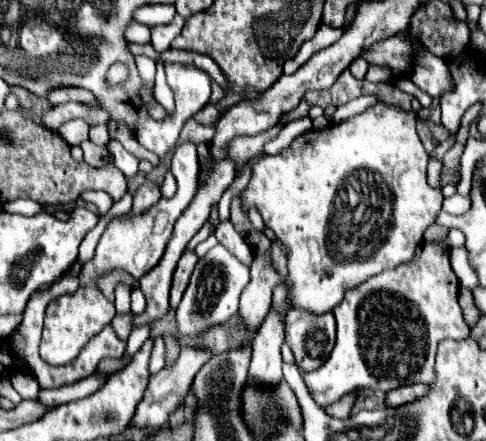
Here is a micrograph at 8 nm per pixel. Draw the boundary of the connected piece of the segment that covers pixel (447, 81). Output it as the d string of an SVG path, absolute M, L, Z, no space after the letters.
M420 50L420 64L416 64L416 72L412 72L410 80L434 96L442 96L454 88L454 80L446 62L428 50Z

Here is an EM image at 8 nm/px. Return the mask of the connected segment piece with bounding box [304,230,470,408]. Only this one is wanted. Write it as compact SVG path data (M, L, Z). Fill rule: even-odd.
M450 230L444 242L422 242L422 248L418 248L410 262L404 262L394 270L384 270L346 292L344 300L334 308L338 340L330 358L318 370L304 374L304 384L320 408L326 408L328 404L340 400L344 394L360 388L390 392L392 388L404 386L408 382L430 384L434 376L434 356L438 342L444 338L462 340L470 336L470 328L464 322L462 310L458 306L458 278L448 260L450 246L464 246L464 234L460 230ZM372 342L376 342L378 348L370 350Z

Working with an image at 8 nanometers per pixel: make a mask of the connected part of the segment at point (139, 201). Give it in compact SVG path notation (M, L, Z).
M144 184L136 196L134 196L134 208L132 212L144 212L144 208L156 204L156 200L160 198L160 190L154 184Z

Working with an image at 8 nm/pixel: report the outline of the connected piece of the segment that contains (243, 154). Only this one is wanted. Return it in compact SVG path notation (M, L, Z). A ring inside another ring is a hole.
M282 124L280 126L274 126L262 134L256 134L256 136L242 136L240 140L232 140L232 144L228 146L228 158L236 160L238 164L238 172L242 168L242 164L246 164L248 160L256 158L256 156L262 156L262 146L276 138L276 134L282 130Z

